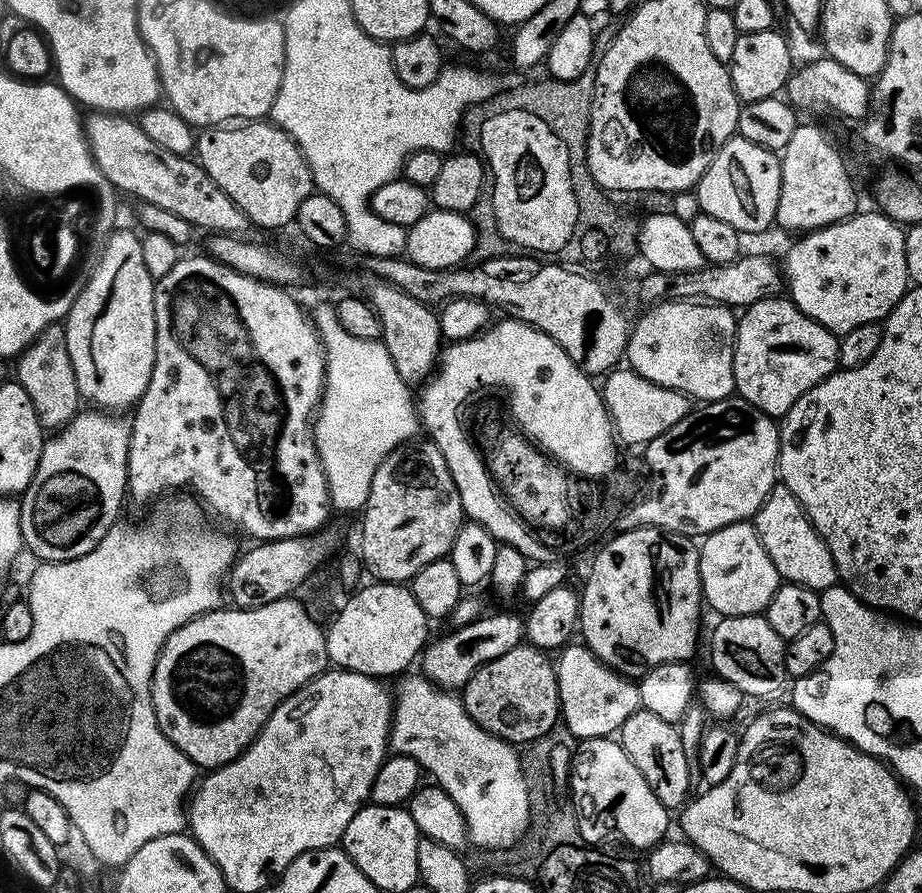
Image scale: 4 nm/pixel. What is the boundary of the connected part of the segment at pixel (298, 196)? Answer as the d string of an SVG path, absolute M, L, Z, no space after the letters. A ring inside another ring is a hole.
M261 118L251 122L240 122L235 126L209 126L197 135L194 156L204 167L206 174L226 190L226 194L246 214L246 218L256 227L284 228L296 219L298 206L314 191L312 175L306 158L299 146L277 126Z

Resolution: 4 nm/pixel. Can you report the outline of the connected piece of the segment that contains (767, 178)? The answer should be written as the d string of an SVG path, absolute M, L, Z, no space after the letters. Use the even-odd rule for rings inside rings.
M737 134L718 149L706 174L696 184L694 195L703 215L718 218L718 222L734 226L736 232L747 234L764 232L776 224L781 186L780 156Z

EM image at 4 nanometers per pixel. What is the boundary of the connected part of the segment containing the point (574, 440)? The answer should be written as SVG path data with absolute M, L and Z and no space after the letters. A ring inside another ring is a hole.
M500 318L500 321L479 332L477 336L471 336L468 340L457 340L449 343L441 351L438 367L432 373L430 379L423 385L422 391L418 396L418 415L423 431L427 439L442 450L442 458L446 458L446 466L450 470L450 478L454 478L454 486L458 486L458 494L462 498L464 515L471 523L482 526L492 535L501 545L513 548L521 552L533 565L551 564L550 553L532 537L525 536L518 527L518 521L506 510L497 504L496 499L490 495L488 480L484 480L484 472L480 472L480 464L476 456L473 455L468 444L464 444L464 436L460 436L460 428L456 425L456 404L464 400L464 396L472 388L482 382L494 382L496 384L508 384L512 388L513 404L516 404L516 415L528 425L527 432L536 432L552 452L557 456L563 456L568 460L568 464L576 464L584 472L604 472L607 466L618 455L616 449L617 441L614 439L614 429L612 418L608 414L608 408L604 405L604 397L601 389L594 385L593 377L586 375L562 346L554 342L542 330L530 326L521 320L511 318Z

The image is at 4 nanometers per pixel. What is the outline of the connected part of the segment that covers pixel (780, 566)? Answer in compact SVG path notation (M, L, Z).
M776 486L772 489L756 512L754 523L758 538L766 554L770 554L770 562L774 562L774 570L778 570L781 581L801 584L818 593L823 592L825 588L837 587L838 577L834 558L818 530L814 530L798 498L794 498L794 494L790 494L788 488Z

